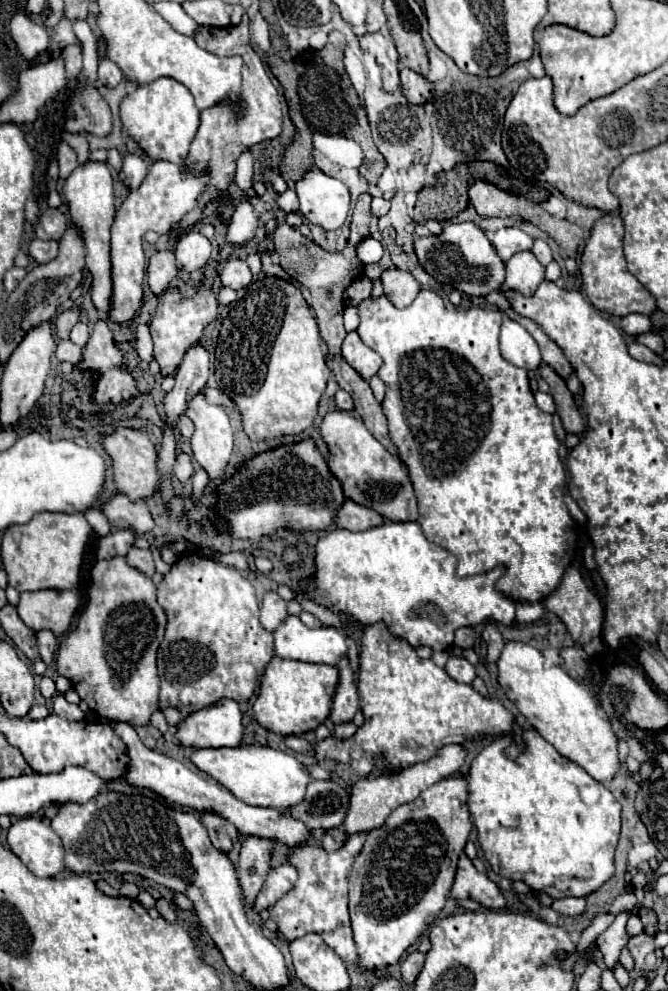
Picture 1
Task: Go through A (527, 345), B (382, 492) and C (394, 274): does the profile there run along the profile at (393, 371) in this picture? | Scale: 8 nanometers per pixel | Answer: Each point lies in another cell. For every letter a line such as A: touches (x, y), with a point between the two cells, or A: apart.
A: touches (501, 353)
B: touches (412, 485)
C: touches (398, 306)

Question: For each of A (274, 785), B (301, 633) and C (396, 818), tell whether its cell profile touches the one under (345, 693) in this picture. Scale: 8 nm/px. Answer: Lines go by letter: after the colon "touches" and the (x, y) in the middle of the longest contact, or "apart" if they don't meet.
A: apart
B: touches (340, 658)
C: apart

